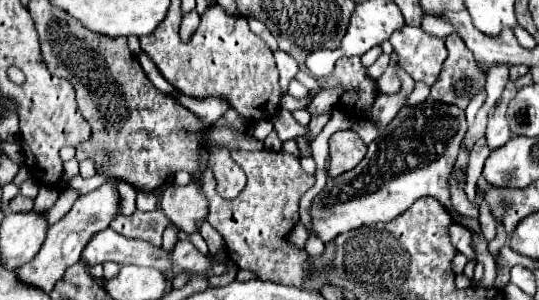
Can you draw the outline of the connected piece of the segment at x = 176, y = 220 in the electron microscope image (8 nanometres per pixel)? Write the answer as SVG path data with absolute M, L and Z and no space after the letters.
M201 159L201 169L191 175L191 183L185 187L171 187L167 185L165 191L161 193L160 208L171 220L173 224L181 224L181 231L185 233L195 233L203 219L207 217L209 203L207 197L201 193L199 179L201 173L205 171L205 163Z

